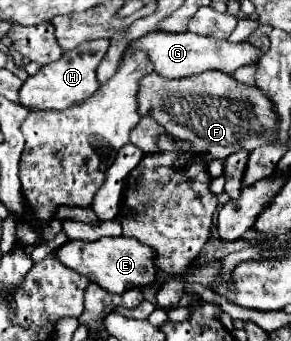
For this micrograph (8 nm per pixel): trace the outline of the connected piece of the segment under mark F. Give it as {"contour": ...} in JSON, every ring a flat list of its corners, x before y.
{"contour":[[207,71,181,79,165,79,149,73,139,81,139,115,155,119,169,135,191,141,205,161,225,159,239,149,253,151,275,135,271,101,257,87,239,85,231,75]]}

